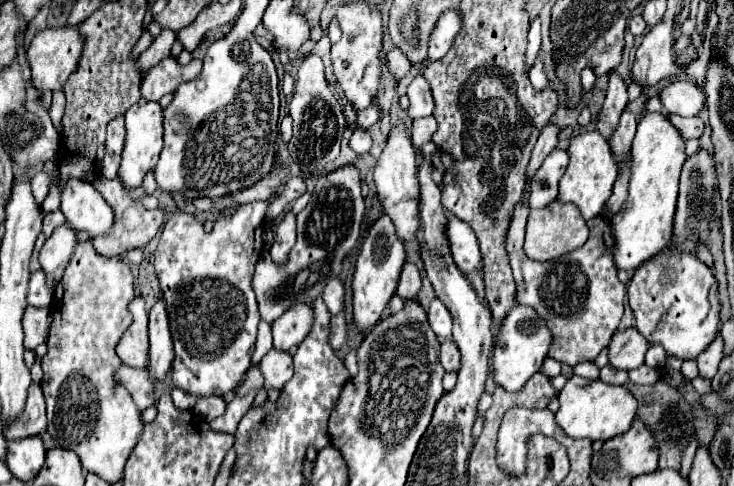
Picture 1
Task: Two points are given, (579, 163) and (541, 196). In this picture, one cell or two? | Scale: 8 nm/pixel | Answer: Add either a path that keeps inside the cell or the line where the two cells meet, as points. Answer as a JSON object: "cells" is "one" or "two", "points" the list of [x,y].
{"cells":"two","points":[[557,200],[559,195],[559,182],[562,178],[562,175],[564,175],[566,167],[569,163],[569,155],[567,151]]}

